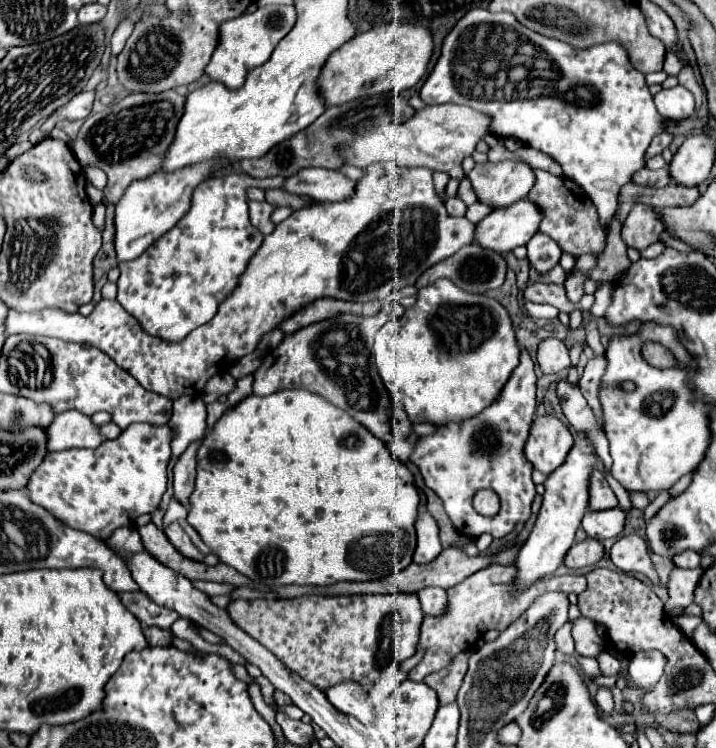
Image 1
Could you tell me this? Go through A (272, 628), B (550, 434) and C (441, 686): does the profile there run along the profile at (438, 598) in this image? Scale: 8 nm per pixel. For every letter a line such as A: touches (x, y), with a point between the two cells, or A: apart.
A: touches (420, 604)
B: apart
C: apart

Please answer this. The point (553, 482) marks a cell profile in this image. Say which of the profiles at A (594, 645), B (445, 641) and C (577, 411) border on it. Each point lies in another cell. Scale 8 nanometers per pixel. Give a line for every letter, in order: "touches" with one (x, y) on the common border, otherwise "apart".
A: apart
B: touches (530, 586)
C: touches (589, 440)

